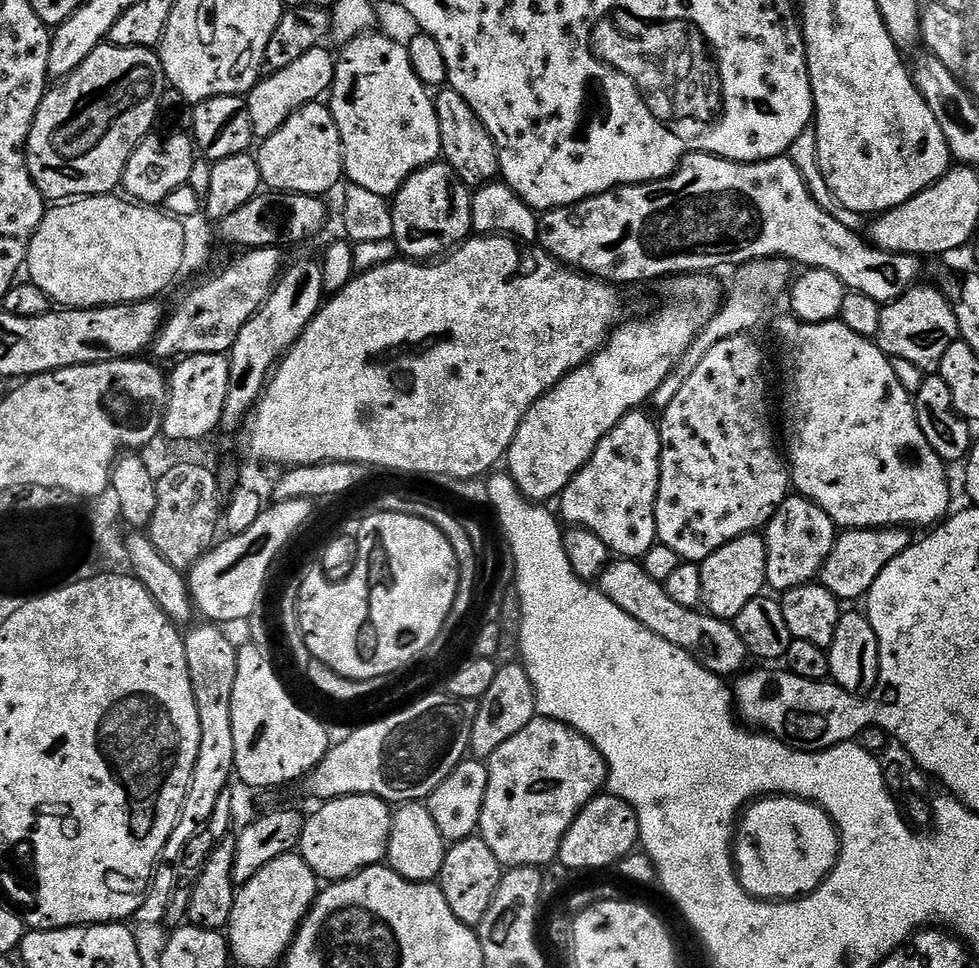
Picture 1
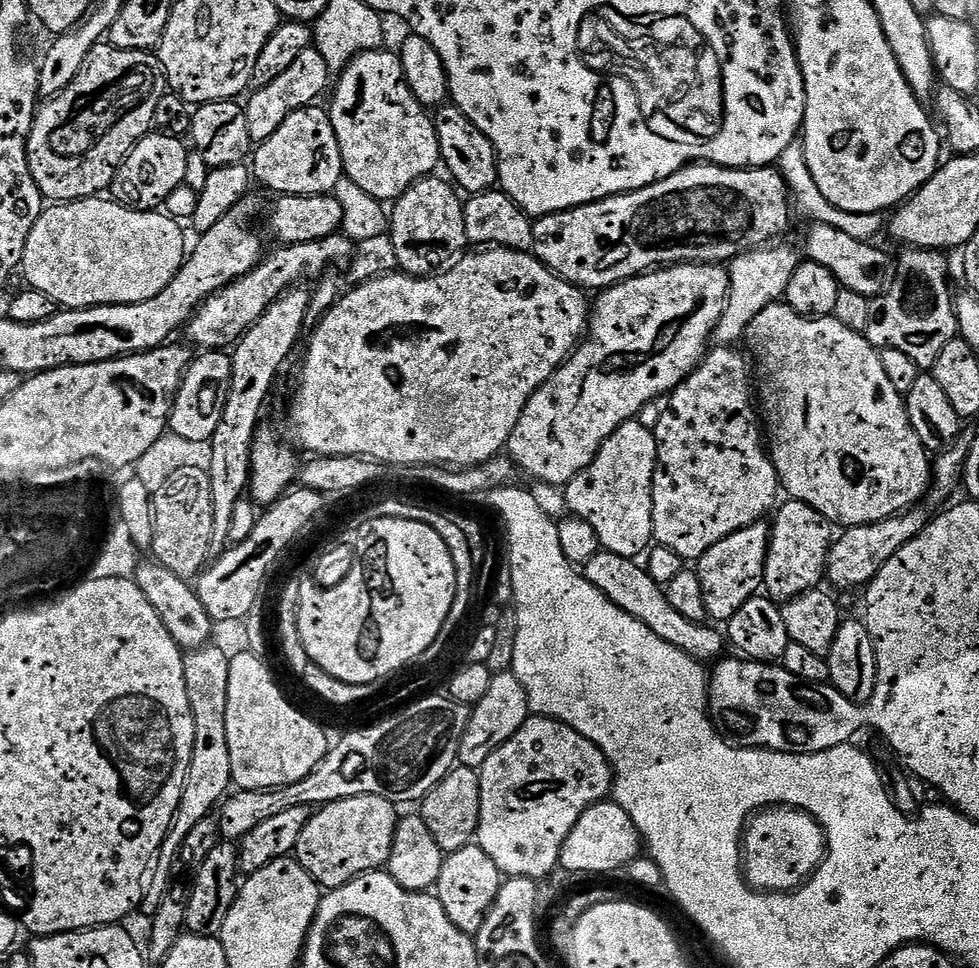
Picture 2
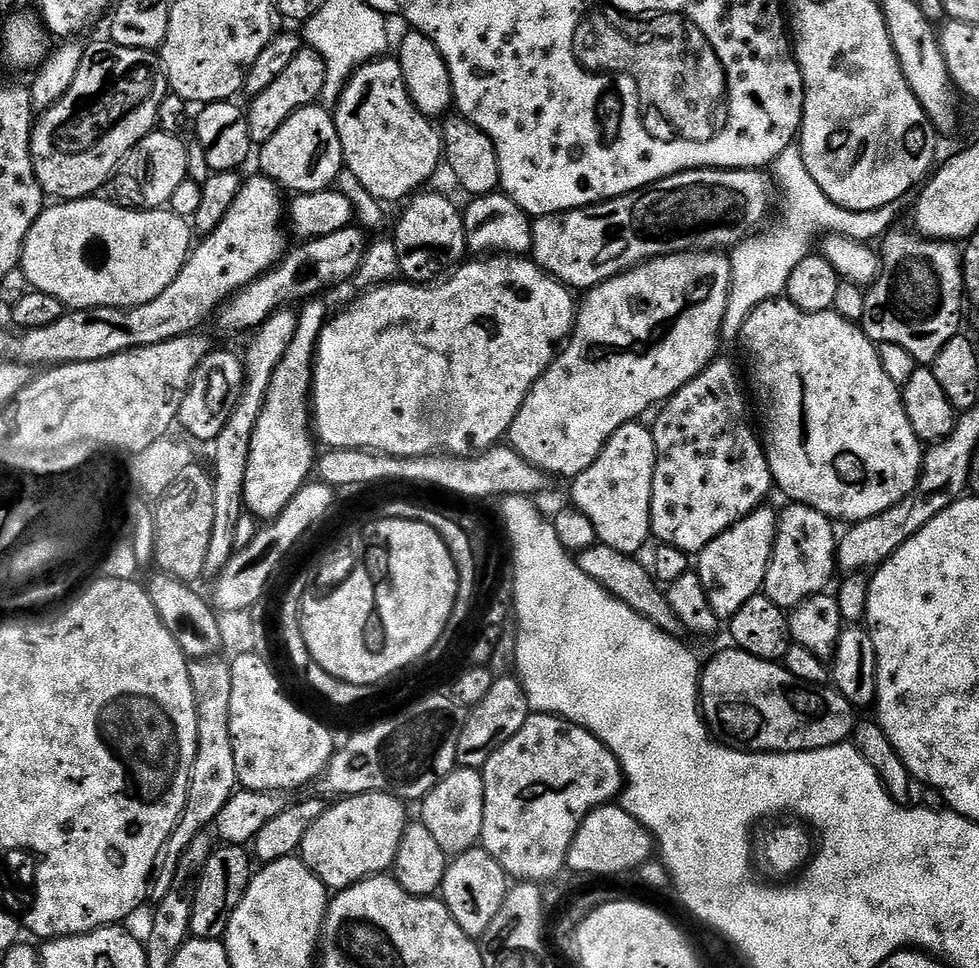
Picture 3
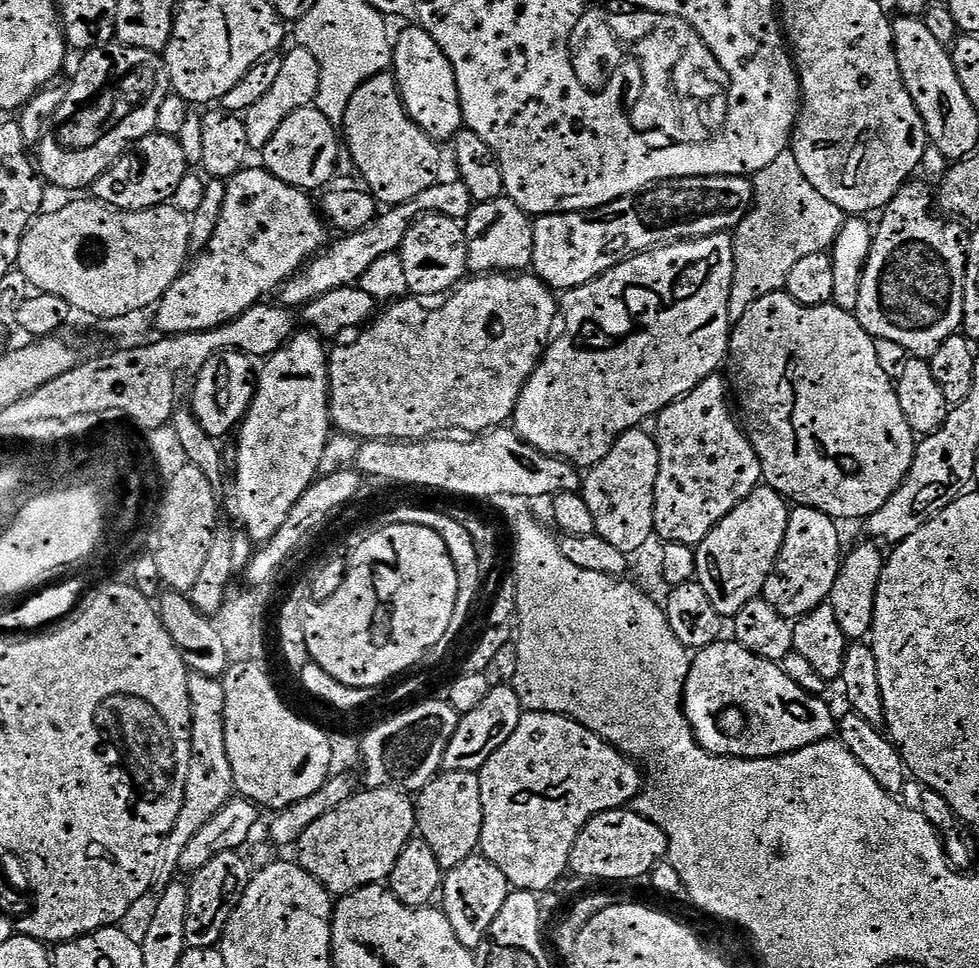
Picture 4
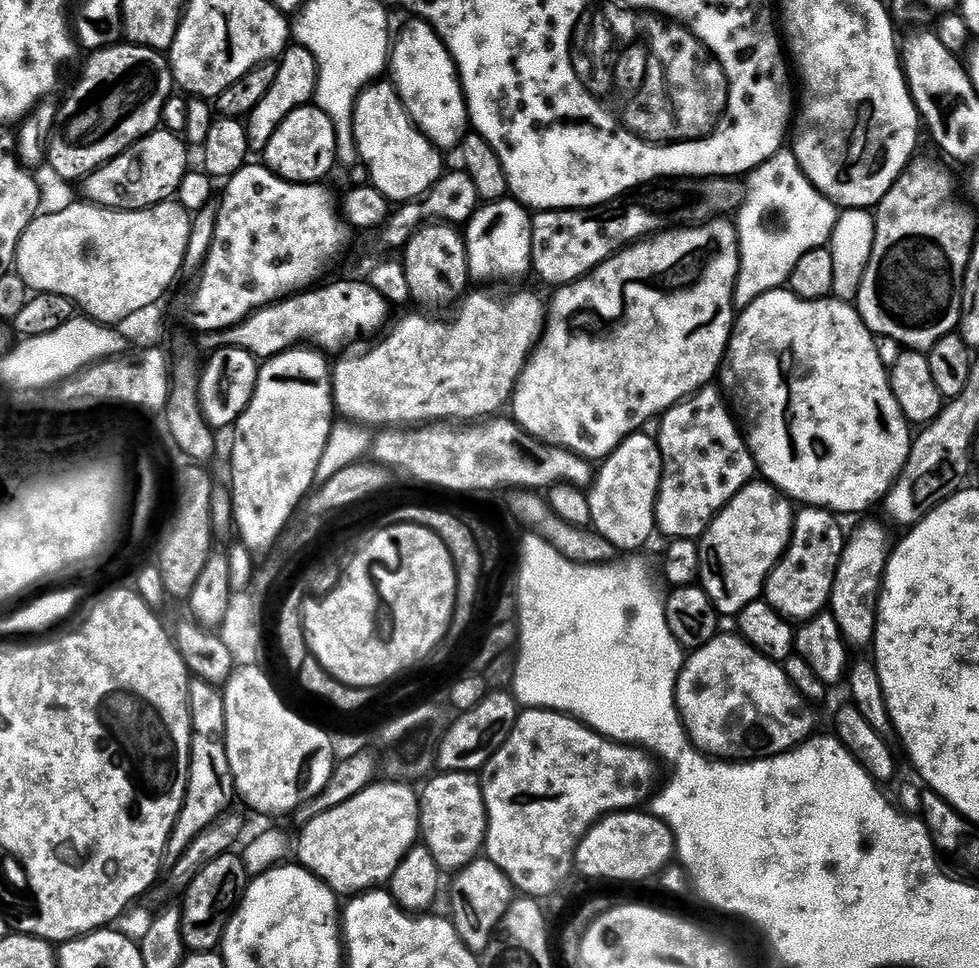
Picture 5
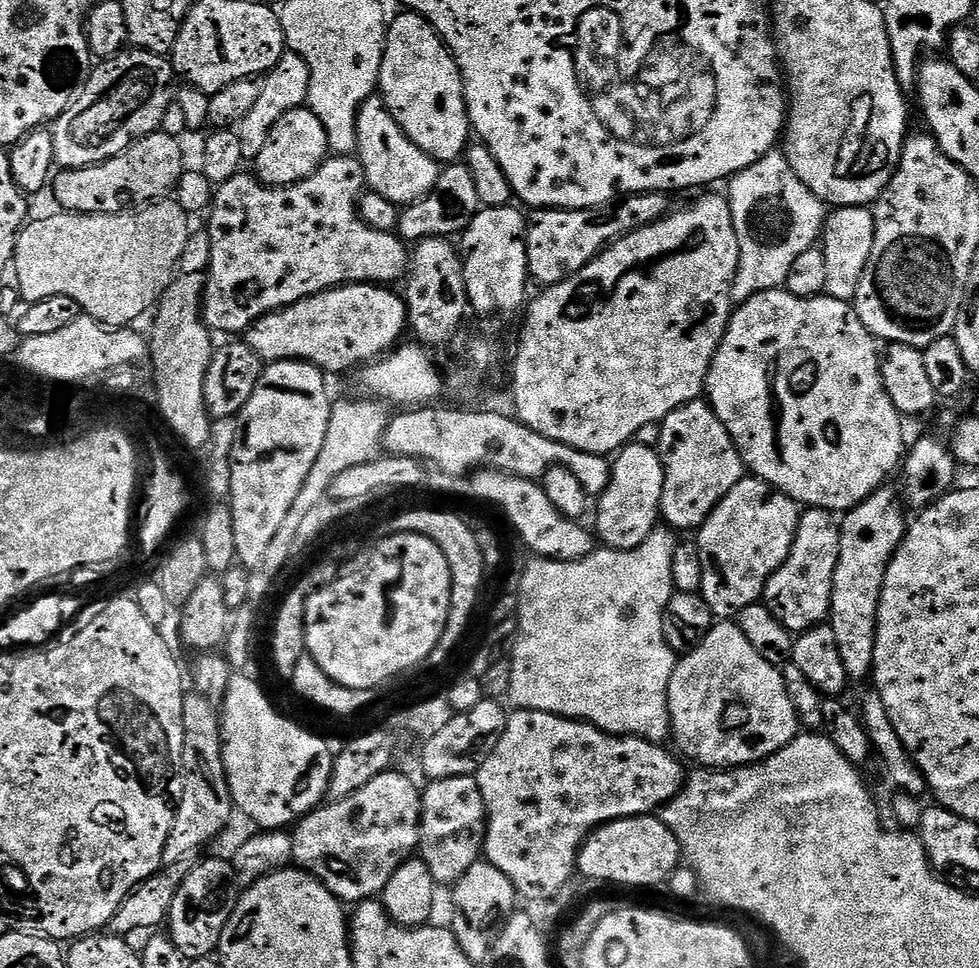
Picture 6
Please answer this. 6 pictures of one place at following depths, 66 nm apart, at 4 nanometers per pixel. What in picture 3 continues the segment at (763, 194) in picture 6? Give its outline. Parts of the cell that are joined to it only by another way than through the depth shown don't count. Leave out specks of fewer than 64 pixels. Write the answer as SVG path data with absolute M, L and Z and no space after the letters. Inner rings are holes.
M796 146L782 150L782 154L778 154L778 158L773 160L770 165L770 176L774 181L775 191L776 188L780 191L780 217L772 225L769 223L763 230L748 235L745 240L741 240L731 249L732 289L728 291L728 305L726 306L724 321L720 327L721 337L725 341L739 341L746 318L750 318L753 310L762 302L785 295L790 282L790 274L794 274L794 266L798 266L798 262L802 262L802 258L810 255L813 251L812 243L816 239L819 241L825 234L835 234L849 236L851 240L876 242L888 235L895 225L892 223L900 214L901 205L899 203L882 206L877 212L852 212L849 208L838 206L824 193L822 186L818 186L818 182L814 182L814 178L810 178L810 170L806 170L806 162L802 158L799 147Z

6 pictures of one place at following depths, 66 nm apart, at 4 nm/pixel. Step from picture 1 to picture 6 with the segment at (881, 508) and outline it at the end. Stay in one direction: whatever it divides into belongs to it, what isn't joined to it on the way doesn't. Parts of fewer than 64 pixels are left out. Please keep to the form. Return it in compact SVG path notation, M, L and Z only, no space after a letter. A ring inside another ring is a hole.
M787 290L760 292L756 296L751 296L746 303L739 305L739 307L733 311L728 322L728 329L724 331L724 337L720 339L718 350L714 354L714 358L708 367L708 377L704 379L704 392L706 393L708 403L712 405L714 414L718 414L718 418L722 422L722 426L726 426L726 430L730 434L730 438L738 450L738 454L744 459L745 469L747 469L755 479L763 480L765 484L771 486L775 491L782 492L785 496L789 496L790 499L796 501L797 505L807 506L808 508L824 508L826 511L833 514L843 514L847 512L848 509L855 508L857 504L862 503L871 492L875 492L877 488L881 487L881 485L887 481L884 479L886 479L895 468L897 471L897 469L901 467L902 457L906 452L903 424L905 421L902 419L901 412L894 406L894 402L890 402L890 394L886 394L886 390L882 386L882 374L880 373L881 353L878 351L878 348L876 352L876 347L878 347L877 341L874 339L872 333L869 332L865 324L858 318L855 307L853 307L849 301L835 300L833 296L827 294L823 296L812 296L807 300L806 298L798 298L794 294L790 294Z

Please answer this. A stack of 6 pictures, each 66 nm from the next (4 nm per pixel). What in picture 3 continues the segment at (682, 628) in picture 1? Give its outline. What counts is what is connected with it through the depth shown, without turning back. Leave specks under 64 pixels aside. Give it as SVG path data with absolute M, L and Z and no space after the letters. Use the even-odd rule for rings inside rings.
M599 542L578 553L582 574L594 578L594 582L601 584L617 600L657 624L664 632L679 633L680 623L678 618L674 618L674 610L670 610L665 589L658 583L655 575L649 569L647 572L638 561L636 556L627 556Z

